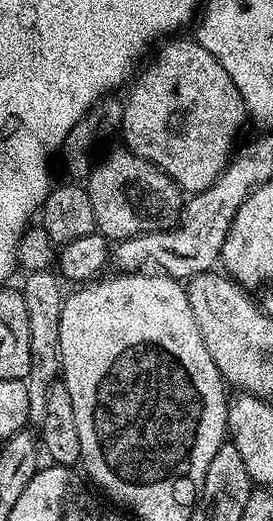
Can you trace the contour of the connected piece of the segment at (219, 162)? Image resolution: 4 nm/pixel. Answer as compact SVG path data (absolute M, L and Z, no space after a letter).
M182 36L171 37L157 47L159 58L151 57L150 67L142 75L137 75L138 83L136 78L129 87L130 95L125 95L122 104L120 135L132 153L148 160L153 166L161 166L179 188L193 196L204 192L222 177L236 146L234 137L242 121L247 121L248 111L236 84L232 84L232 76L224 72L224 64L220 64L220 60L216 60L216 56L212 56L197 40L190 39L189 42L178 37Z

